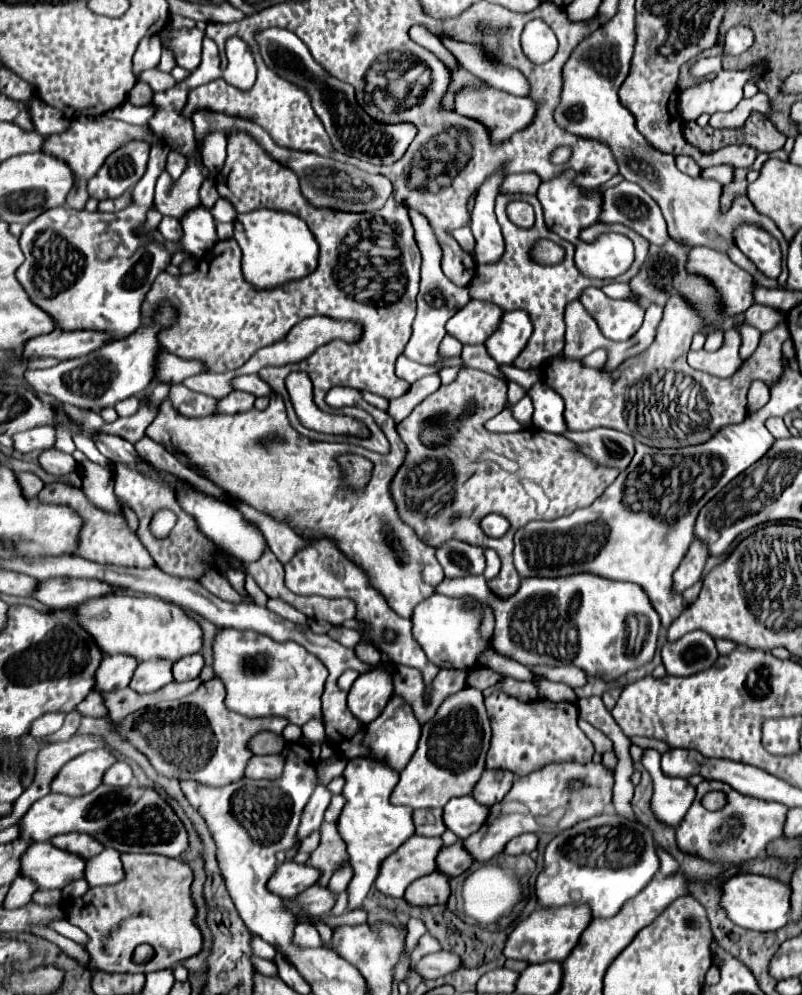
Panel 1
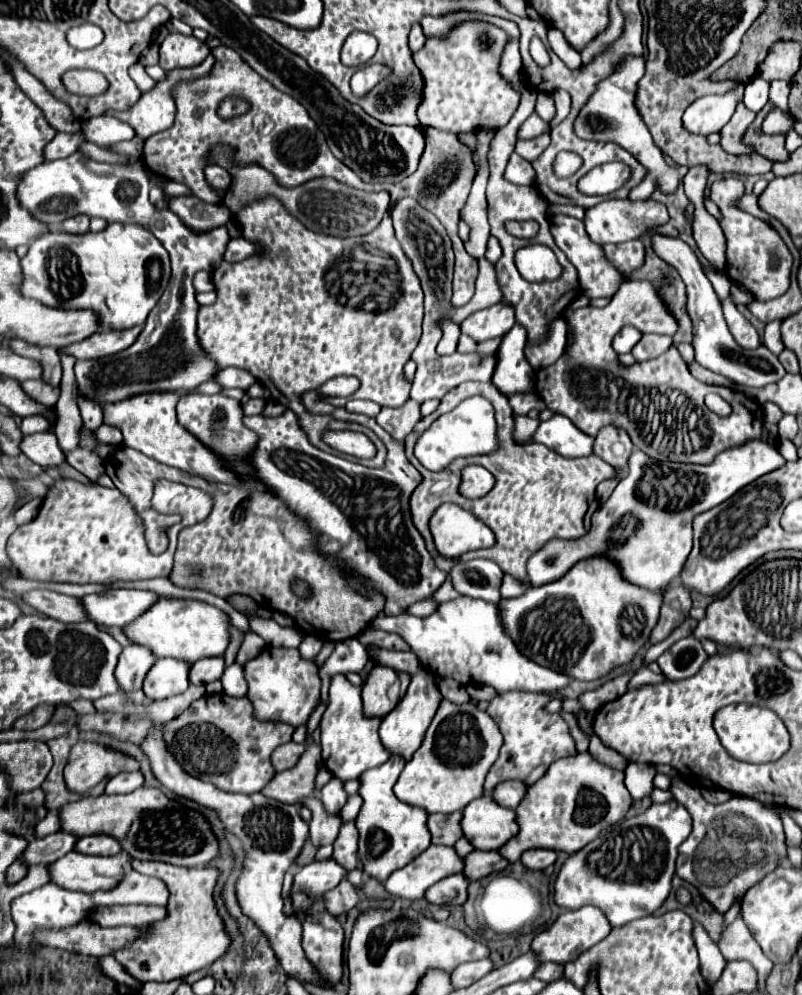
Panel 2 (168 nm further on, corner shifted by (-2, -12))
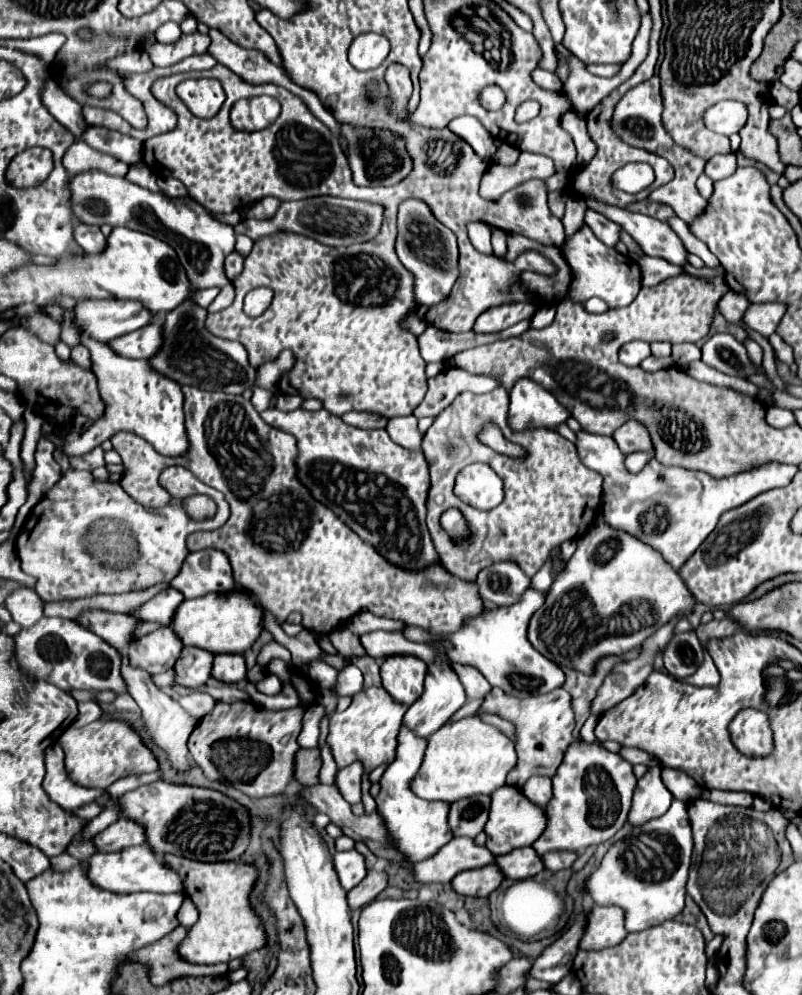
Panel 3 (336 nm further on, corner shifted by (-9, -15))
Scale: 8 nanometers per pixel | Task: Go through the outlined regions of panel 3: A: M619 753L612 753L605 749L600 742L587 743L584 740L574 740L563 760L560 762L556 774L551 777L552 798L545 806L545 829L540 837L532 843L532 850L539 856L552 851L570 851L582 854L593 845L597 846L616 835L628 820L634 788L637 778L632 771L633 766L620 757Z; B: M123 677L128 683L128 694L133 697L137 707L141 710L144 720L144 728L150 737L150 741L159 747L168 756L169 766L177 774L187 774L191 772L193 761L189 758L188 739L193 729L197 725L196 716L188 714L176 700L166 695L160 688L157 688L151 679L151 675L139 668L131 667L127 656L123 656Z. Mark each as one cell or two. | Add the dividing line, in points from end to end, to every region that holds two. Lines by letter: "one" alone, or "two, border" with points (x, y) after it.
A: one
B: one

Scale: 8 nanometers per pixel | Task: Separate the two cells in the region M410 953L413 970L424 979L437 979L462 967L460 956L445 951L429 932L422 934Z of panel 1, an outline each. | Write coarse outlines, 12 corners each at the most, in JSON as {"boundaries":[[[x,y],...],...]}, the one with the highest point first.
{"boundaries":[[[429,932],[422,934],[409,958],[414,964],[441,949]],[[441,949],[428,954],[413,970],[437,979],[462,967],[460,956]]]}

